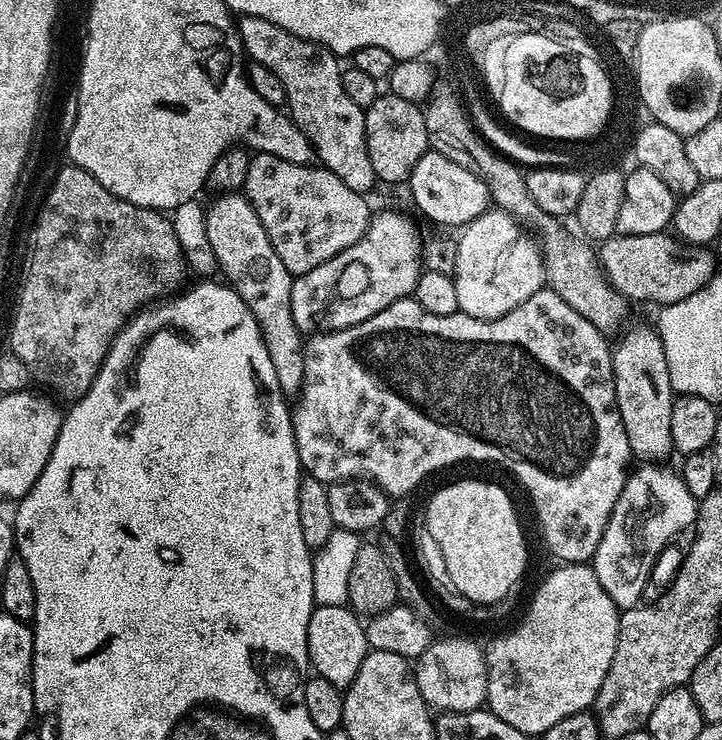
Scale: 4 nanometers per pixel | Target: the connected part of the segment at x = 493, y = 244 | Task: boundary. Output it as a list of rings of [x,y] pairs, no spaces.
[[[499,210],[483,212],[459,233],[454,279],[464,315],[497,320],[545,287],[542,257],[527,235],[521,225]]]

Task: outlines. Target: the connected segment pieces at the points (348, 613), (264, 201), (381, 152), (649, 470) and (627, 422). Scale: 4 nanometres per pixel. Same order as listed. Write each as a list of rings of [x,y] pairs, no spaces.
[[[348,606],[313,607],[308,627],[307,663],[312,664],[311,671],[315,675],[326,678],[326,682],[334,682],[334,686],[347,690],[358,674],[358,666],[369,654],[368,639],[364,633],[365,625],[361,617]]]
[[[262,152],[248,161],[242,193],[266,230],[278,258],[282,258],[282,266],[293,277],[314,270],[314,266],[354,246],[368,228],[370,211],[364,201],[367,199],[323,166],[286,162],[286,158]]]
[[[391,94],[377,95],[369,108],[364,109],[364,133],[370,166],[374,166],[374,174],[381,185],[403,185],[412,175],[418,158],[429,151],[424,108],[415,100],[398,98]]]
[[[640,466],[640,469],[629,475],[624,484],[622,494],[614,506],[608,519],[606,530],[602,534],[602,542],[598,542],[598,550],[592,556],[590,567],[596,571],[598,582],[602,582],[602,590],[610,594],[617,609],[637,607],[641,603],[640,595],[652,576],[652,567],[656,559],[664,552],[664,547],[675,538],[679,532],[684,532],[696,523],[698,501],[686,490],[683,475],[667,472],[664,466]]]
[[[655,327],[632,328],[620,340],[620,345],[612,348],[612,369],[614,370],[614,390],[618,414],[626,430],[633,457],[640,462],[664,462],[674,449],[670,438],[670,410],[674,393],[671,388],[670,375],[666,366],[666,355]]]

